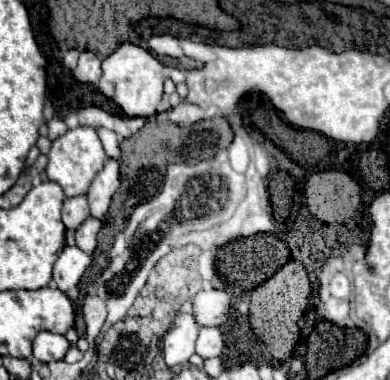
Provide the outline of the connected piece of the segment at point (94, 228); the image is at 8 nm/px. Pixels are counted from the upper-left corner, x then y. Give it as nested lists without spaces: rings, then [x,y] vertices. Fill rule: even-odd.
[[[88,218],[78,230],[76,230],[76,246],[86,252],[86,254],[92,254],[96,250],[96,236],[98,236],[98,230],[100,230],[102,222],[96,220],[96,218]]]

